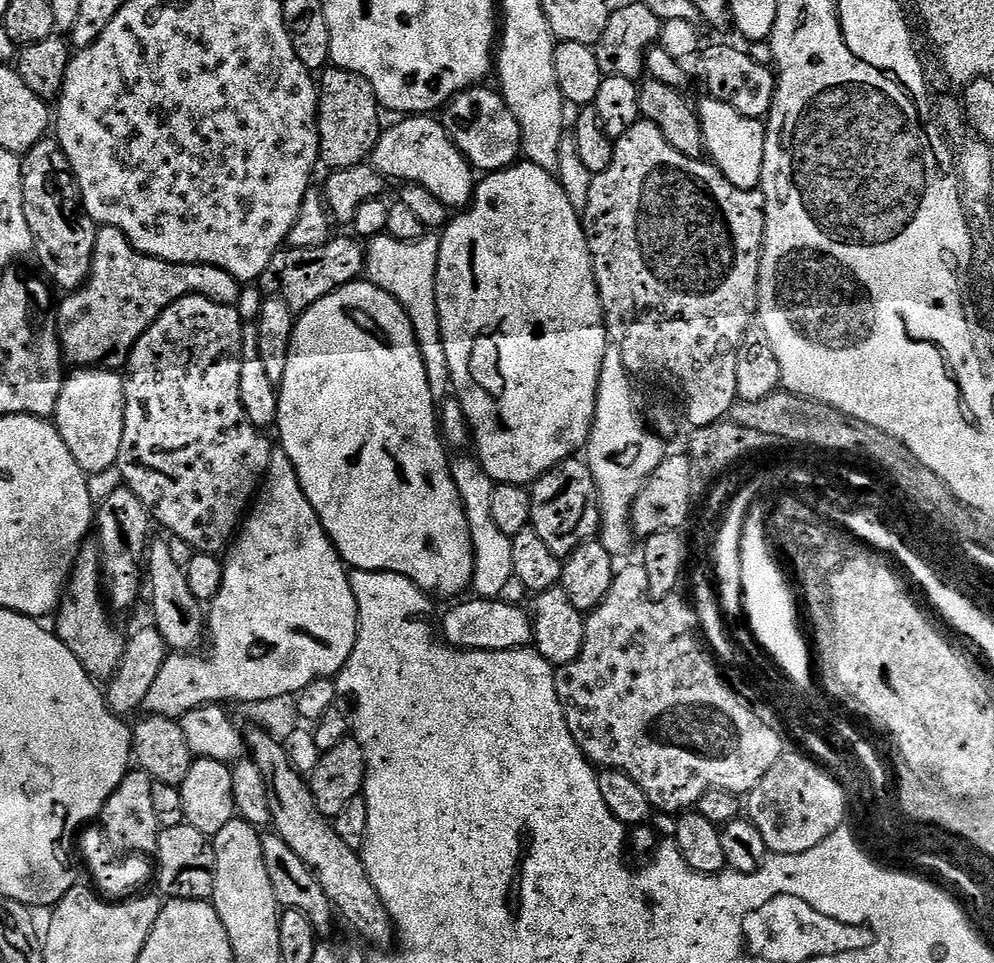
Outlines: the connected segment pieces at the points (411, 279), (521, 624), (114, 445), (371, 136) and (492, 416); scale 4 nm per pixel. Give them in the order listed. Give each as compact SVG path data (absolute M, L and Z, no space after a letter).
M387 234L373 237L371 244L366 254L367 283L377 284L401 304L410 318L413 330L420 328L418 336L424 336L420 343L421 354L428 356L428 340L444 344L442 332L424 332L424 328L440 328L439 310L436 308L437 262L429 254L408 257L409 245Z
M500 598L471 599L453 603L456 605L444 616L442 636L451 647L469 652L515 652L533 643L533 625L527 611L524 613L516 604L503 604Z
M92 366L87 370L76 370L73 376L71 373L65 379L64 390L60 396L58 427L68 443L68 448L88 474L117 467L126 448L124 420L126 424L126 413L130 408L126 380L118 373L107 372L106 369L104 366Z
M335 66L329 67L319 77L318 127L320 147L326 160L328 156L329 169L358 167L371 157L382 133L380 114L382 115L382 107L376 100L374 86L366 77Z
M517 162L511 168L502 169L485 175L475 189L475 197L467 210L451 221L443 229L444 240L439 241L438 248L444 252L444 314L448 316L448 276L452 276L452 300L460 308L460 320L464 320L464 340L472 344L472 376L476 376L476 388L468 388L468 408L476 416L476 427L480 436L484 436L484 455L479 457L480 464L497 485L514 484L532 486L543 479L549 472L559 469L564 461L573 459L587 445L593 432L596 418L596 400L599 398L599 380L603 362L610 349L610 332L604 329L606 317L602 288L598 283L598 272L592 269L594 257L590 247L590 236L580 225L582 216L575 212L567 197L566 190L553 173L547 172L536 164Z

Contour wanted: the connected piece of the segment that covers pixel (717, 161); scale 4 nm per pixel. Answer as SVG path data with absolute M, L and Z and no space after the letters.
M709 96L703 98L698 106L698 120L713 165L731 180L761 180L762 164L770 144L766 122L744 117L736 107L722 100Z

